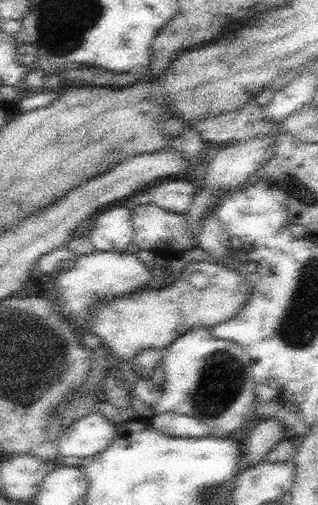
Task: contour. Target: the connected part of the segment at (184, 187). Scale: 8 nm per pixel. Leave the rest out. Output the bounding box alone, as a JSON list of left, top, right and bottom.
[149,180,198,214]

